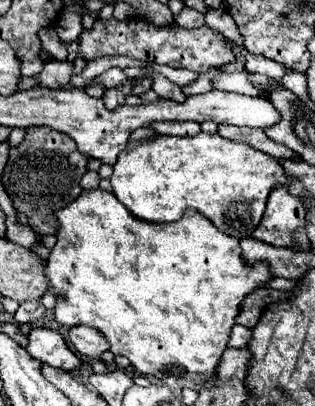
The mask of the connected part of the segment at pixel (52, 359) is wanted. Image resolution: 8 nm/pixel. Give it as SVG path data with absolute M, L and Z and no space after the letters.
M31 328L27 336L27 352L49 366L61 368L61 370L77 370L81 360L67 348L63 336L49 328Z

